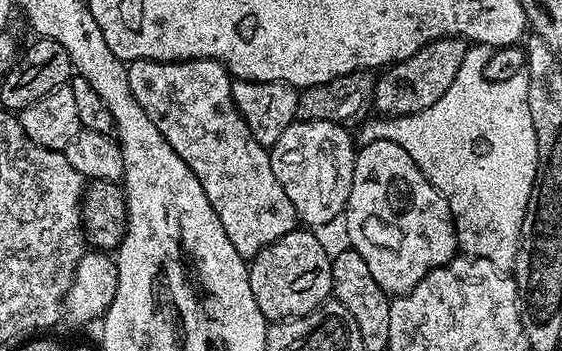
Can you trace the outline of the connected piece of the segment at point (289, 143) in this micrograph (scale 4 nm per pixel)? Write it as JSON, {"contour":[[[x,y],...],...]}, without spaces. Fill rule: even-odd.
{"contour":[[[295,120],[269,150],[272,171],[276,171],[280,187],[292,199],[292,207],[296,207],[303,226],[326,225],[345,214],[356,156],[356,144],[350,133],[347,126],[336,123]]]}

